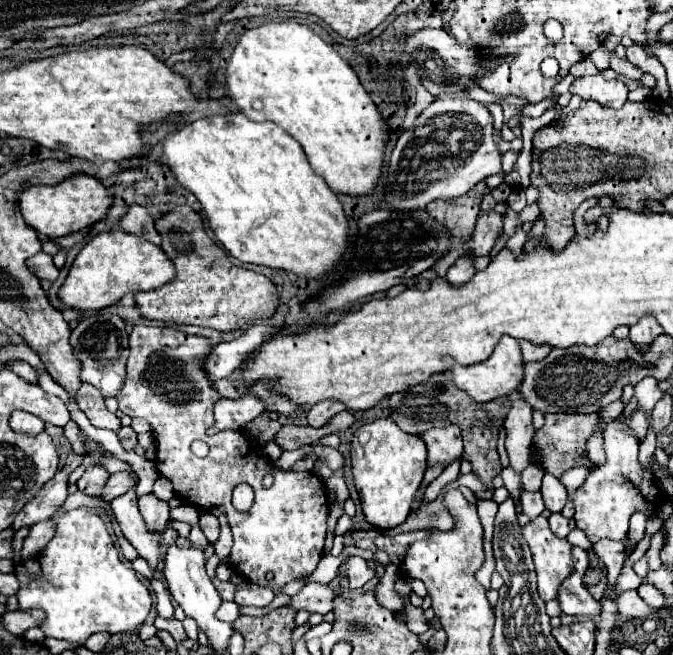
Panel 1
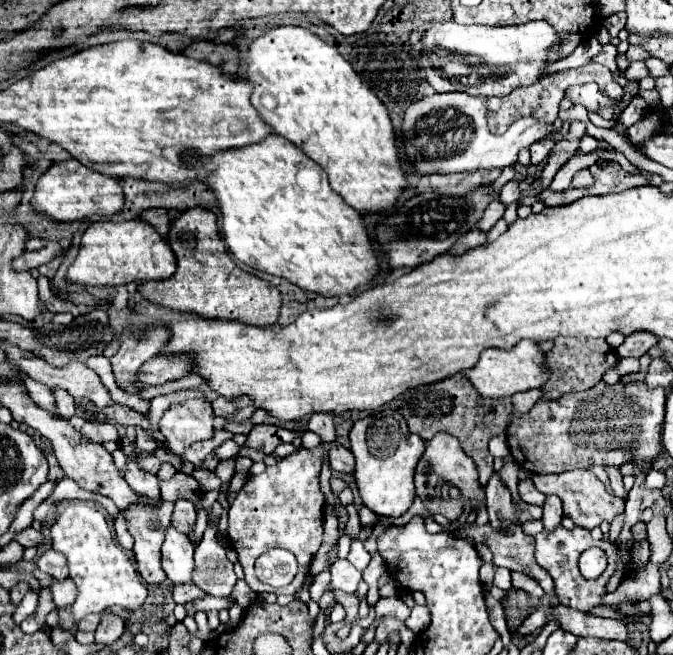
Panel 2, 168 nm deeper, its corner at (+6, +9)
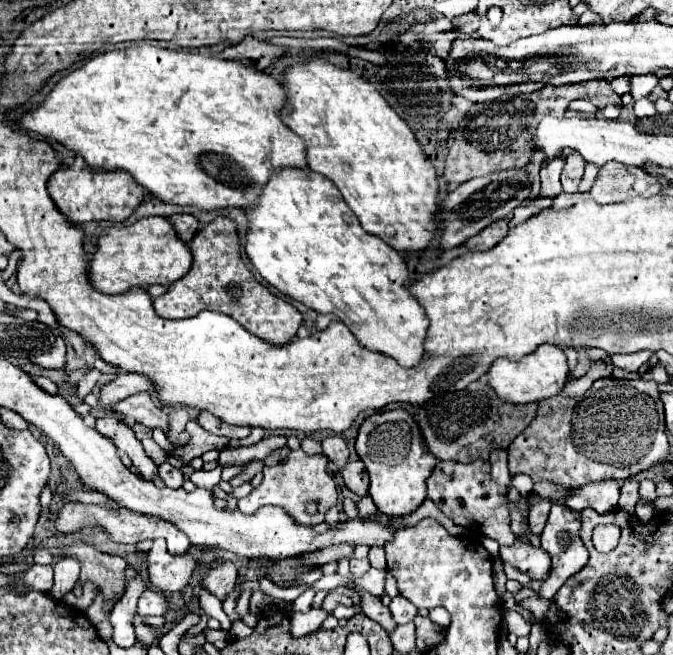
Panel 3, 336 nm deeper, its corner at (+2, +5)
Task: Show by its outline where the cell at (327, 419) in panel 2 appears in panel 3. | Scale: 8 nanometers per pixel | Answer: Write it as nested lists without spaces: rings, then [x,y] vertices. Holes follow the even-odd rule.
[[[330,436],[330,438],[322,440],[322,448],[324,448],[324,454],[330,458],[330,462],[334,462],[338,468],[346,466],[348,448],[346,448],[346,442],[340,436]]]

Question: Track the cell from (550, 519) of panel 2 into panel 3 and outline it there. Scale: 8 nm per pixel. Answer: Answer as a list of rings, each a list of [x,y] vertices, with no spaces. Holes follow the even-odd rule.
[[[554,504],[552,506],[548,522],[546,522],[546,528],[542,532],[542,550],[546,550],[550,554],[552,566],[550,566],[550,574],[546,576],[546,580],[540,586],[538,598],[552,600],[554,594],[558,592],[558,586],[562,586],[576,572],[580,572],[582,566],[586,566],[586,562],[588,562],[588,550],[582,544],[580,528],[582,528],[582,516],[580,516],[580,512],[574,512],[568,506],[562,506],[562,504]]]

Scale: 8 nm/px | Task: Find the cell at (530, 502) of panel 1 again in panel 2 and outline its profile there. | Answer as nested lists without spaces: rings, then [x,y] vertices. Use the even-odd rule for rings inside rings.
[[[520,480],[518,482],[518,494],[520,498],[526,502],[526,504],[536,504],[536,506],[542,506],[546,496],[534,486],[532,480]]]

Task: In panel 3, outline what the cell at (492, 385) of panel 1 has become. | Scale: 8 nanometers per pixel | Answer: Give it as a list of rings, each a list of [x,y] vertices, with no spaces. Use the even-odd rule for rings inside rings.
[[[542,344],[542,346],[538,346],[538,350],[534,350],[532,354],[524,356],[520,360],[498,358],[492,364],[488,376],[490,376],[490,386],[494,386],[494,390],[498,390],[498,394],[502,394],[502,400],[514,402],[514,404],[526,404],[526,402],[538,402],[544,398],[558,396],[564,388],[568,372],[570,372],[570,368],[568,368],[564,352],[556,346]]]

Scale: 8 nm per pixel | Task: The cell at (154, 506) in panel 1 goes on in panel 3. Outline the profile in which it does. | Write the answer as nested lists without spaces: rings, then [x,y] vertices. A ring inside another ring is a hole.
[[[104,416],[104,418],[96,420],[96,430],[100,434],[104,434],[106,438],[110,438],[118,446],[118,450],[124,450],[130,456],[134,468],[140,470],[144,480],[152,480],[158,474],[156,464],[146,456],[140,440],[134,436],[134,430],[130,426],[126,426],[120,418]]]

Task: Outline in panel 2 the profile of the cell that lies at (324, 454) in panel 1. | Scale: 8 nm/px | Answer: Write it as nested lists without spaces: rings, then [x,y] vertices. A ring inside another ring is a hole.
[[[332,446],[328,450],[328,462],[338,472],[352,472],[354,470],[354,456],[348,448],[342,448],[342,446]]]

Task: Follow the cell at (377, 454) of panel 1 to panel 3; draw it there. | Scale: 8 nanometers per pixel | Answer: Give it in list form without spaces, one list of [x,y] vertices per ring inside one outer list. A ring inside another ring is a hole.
[[[398,408],[392,412],[396,414],[396,422],[388,422],[388,434],[390,442],[378,444],[378,412],[366,418],[358,430],[356,438],[356,454],[364,462],[368,474],[370,474],[370,496],[378,510],[386,516],[408,516],[412,514],[424,500],[426,500],[426,480],[432,474],[438,458],[434,458],[422,438],[422,432],[414,418]],[[404,416],[404,418],[402,418]],[[392,424],[392,426],[390,426]],[[396,424],[396,426],[394,426]]]

